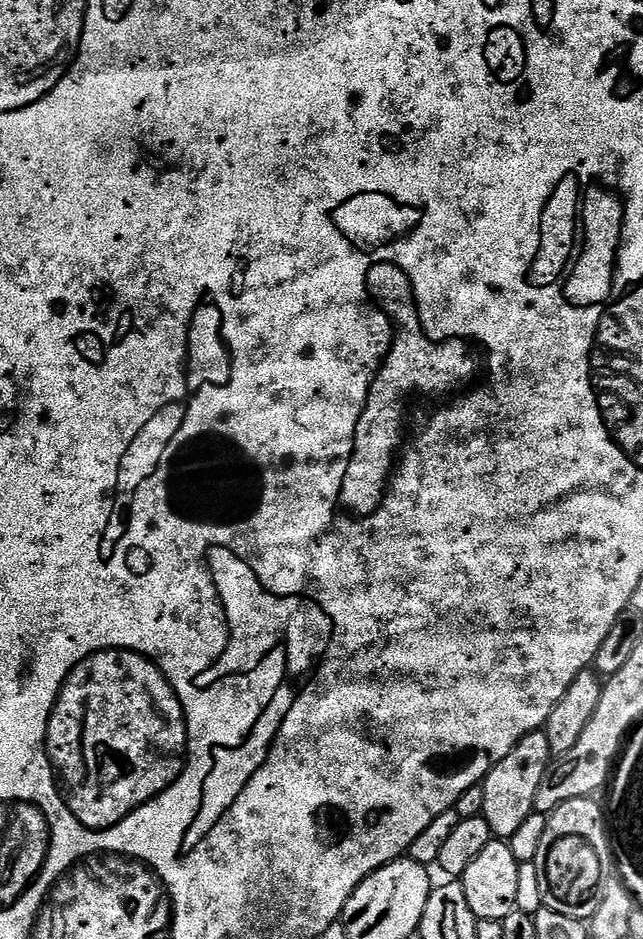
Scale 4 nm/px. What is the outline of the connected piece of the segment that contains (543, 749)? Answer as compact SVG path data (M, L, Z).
M541 730L526 734L526 738L522 738L518 746L514 746L514 750L510 750L510 754L502 758L502 762L489 770L482 781L486 794L482 815L486 818L493 837L510 838L514 830L518 830L518 826L522 826L522 822L526 822L526 818L530 818L530 814L536 811L538 786L542 786L544 775L553 760L550 742Z

